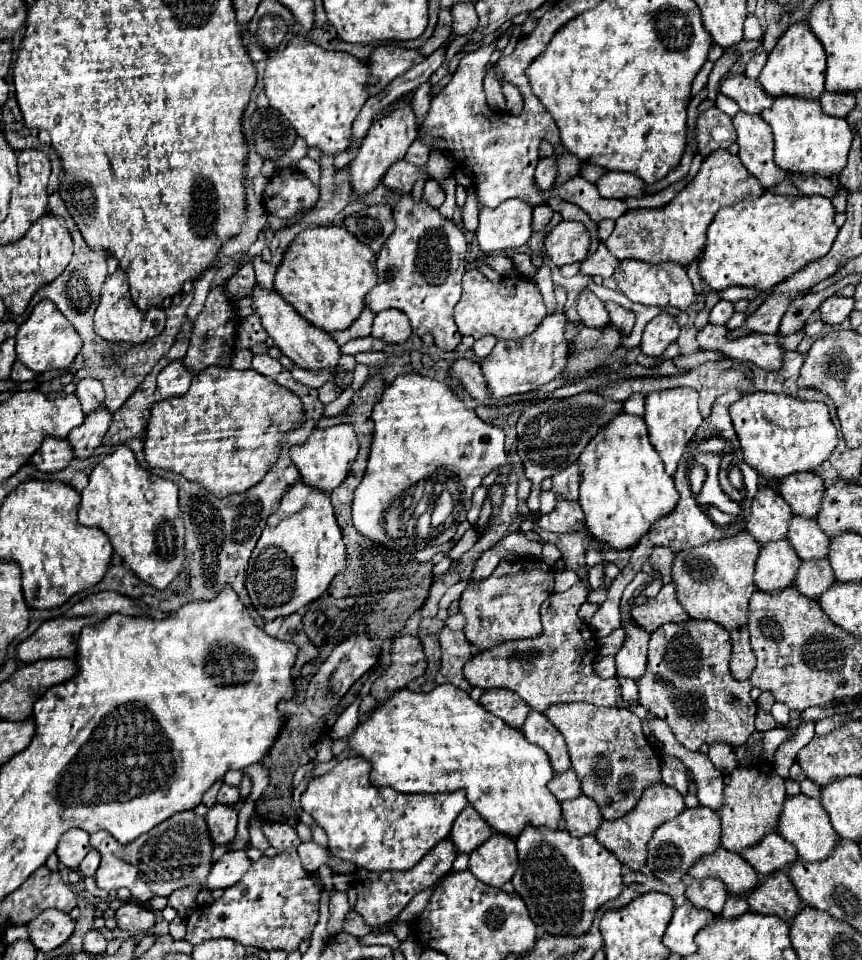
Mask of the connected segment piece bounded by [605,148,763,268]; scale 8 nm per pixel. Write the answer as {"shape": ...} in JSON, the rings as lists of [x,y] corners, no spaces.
{"shape":[[[715,150],[709,154],[697,176],[663,208],[655,210],[629,210],[615,220],[613,234],[605,240],[607,250],[619,260],[641,260],[649,264],[677,262],[689,266],[705,250],[705,232],[713,216],[723,208],[747,198],[759,198],[763,194],[757,178],[753,178],[741,160],[727,150]]]}

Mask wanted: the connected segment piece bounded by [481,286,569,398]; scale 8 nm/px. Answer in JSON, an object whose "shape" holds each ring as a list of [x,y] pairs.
{"shape":[[[561,286],[555,287],[555,297],[557,312],[549,314],[533,334],[521,340],[497,342],[493,352],[481,362],[483,374],[489,384],[489,392],[493,394],[493,398],[505,398],[513,394],[525,394],[531,390],[539,390],[541,386],[545,386],[547,382],[551,382],[553,378],[565,372],[567,358],[569,358],[569,344],[563,336],[563,330],[567,324],[565,314],[563,314],[567,294]]]}

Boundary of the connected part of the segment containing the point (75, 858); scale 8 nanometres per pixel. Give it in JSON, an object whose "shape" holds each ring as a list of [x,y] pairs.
{"shape":[[[73,828],[73,830],[67,830],[63,834],[63,838],[57,844],[55,854],[63,866],[75,870],[81,864],[81,860],[87,856],[89,850],[91,850],[89,834],[85,830]]]}

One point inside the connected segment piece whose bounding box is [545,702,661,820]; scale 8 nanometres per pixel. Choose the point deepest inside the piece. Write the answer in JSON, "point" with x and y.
{"point":[605,744]}

